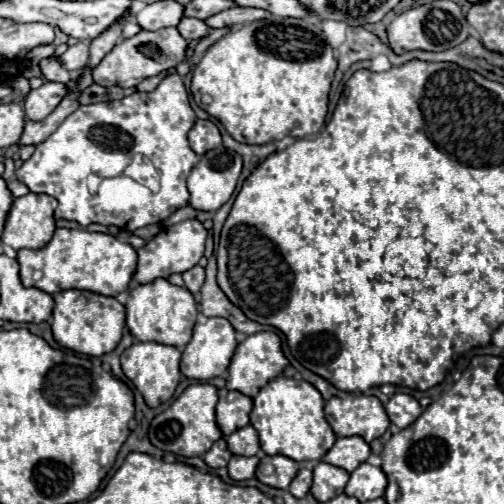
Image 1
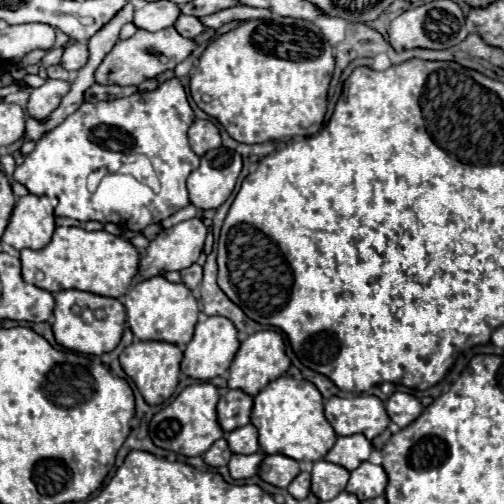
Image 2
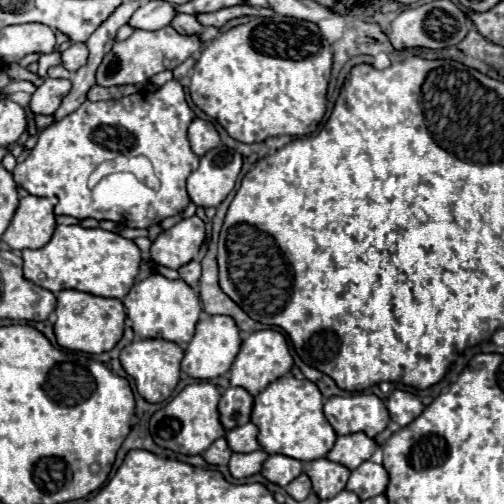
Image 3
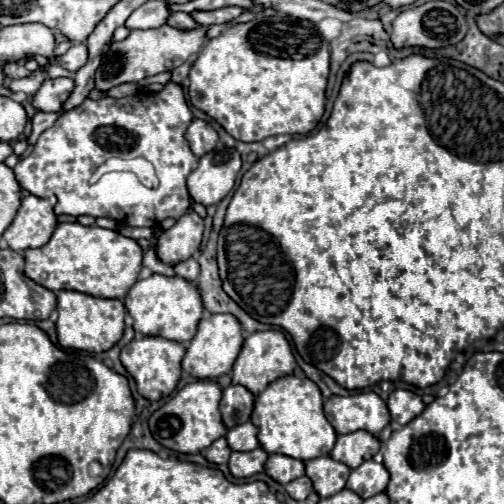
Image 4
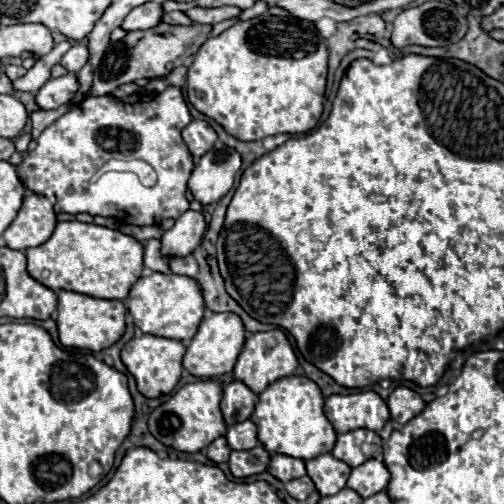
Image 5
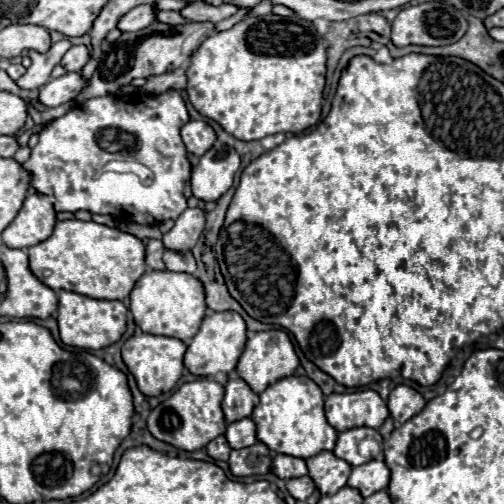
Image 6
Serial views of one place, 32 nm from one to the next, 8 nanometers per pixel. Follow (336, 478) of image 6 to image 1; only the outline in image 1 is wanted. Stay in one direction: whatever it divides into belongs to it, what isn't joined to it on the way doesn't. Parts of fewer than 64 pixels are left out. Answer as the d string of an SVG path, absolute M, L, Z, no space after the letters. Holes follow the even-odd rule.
M318 462L312 470L314 480L312 480L312 496L318 502L326 502L332 500L334 496L344 492L344 486L348 482L348 472L344 468L332 466L328 462Z

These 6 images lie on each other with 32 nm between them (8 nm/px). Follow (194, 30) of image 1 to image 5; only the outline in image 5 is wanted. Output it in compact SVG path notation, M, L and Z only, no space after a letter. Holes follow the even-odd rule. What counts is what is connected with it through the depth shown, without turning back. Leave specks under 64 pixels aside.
M166 12L162 16L162 20L166 24L176 24L176 26L188 26L188 24L192 24L192 20L184 12Z

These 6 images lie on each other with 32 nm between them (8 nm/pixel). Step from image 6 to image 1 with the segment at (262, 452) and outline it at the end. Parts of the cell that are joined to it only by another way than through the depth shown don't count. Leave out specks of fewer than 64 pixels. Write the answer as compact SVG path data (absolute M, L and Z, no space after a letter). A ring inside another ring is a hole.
M232 456L228 462L228 472L232 480L248 480L256 474L258 456Z

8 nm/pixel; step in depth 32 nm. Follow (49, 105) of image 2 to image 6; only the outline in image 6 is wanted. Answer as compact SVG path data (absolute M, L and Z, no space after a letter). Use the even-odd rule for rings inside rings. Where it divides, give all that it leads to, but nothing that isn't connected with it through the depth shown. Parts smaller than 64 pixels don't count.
M70 72L46 82L40 88L40 102L48 108L56 108L64 102L74 100L84 88L88 88L88 84L84 84L84 76L80 76L80 72Z

